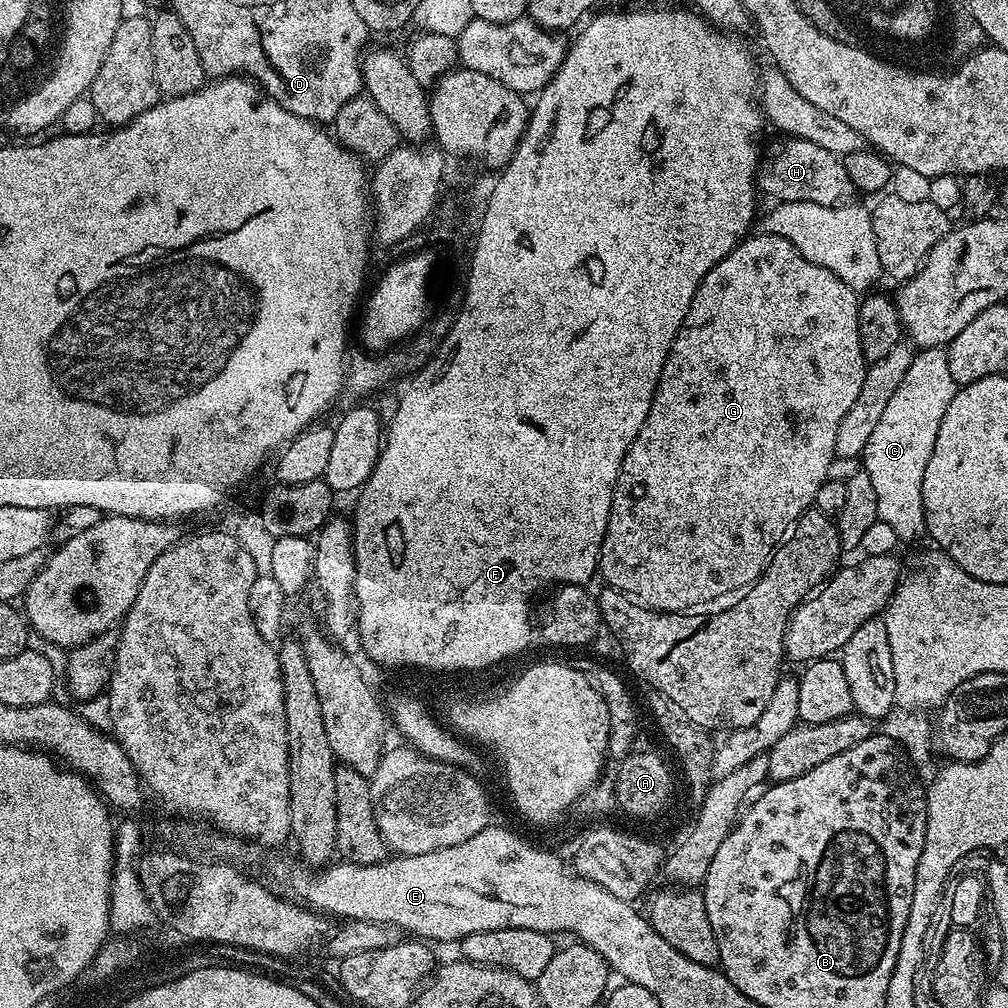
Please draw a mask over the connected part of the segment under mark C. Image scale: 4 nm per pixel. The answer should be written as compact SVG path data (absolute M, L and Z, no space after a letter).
M943 347L919 349L902 382L890 394L890 402L886 402L886 410L864 447L862 470L870 478L870 486L874 486L876 520L890 526L900 542L925 535L922 478L926 478L926 462L934 454L934 438L938 438L942 414L946 414L957 387L950 374L947 351Z

